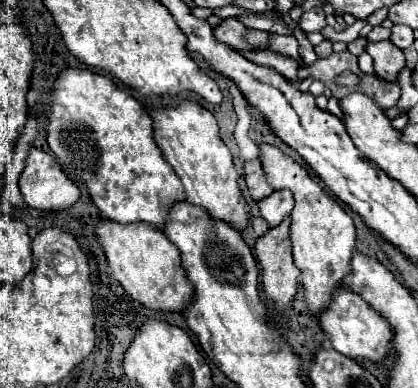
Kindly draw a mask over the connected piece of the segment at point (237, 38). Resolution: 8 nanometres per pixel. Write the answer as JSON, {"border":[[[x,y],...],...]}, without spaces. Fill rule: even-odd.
{"border":[[[222,19],[218,27],[214,27],[216,41],[232,47],[232,49],[244,49],[250,51],[250,45],[244,41],[244,33],[248,29],[238,19]]]}

